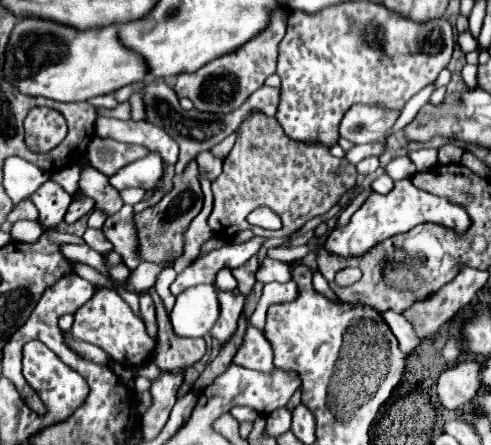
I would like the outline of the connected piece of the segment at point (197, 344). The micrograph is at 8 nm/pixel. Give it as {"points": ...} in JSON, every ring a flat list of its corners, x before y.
{"points":[[152,288,152,300,156,306,156,320,158,320,158,344,154,350,154,362,156,364,176,364,176,368,188,368,194,362,198,362,206,354,206,342,204,338,186,340,182,336,176,336,172,330,168,312,164,308,164,302]]}

